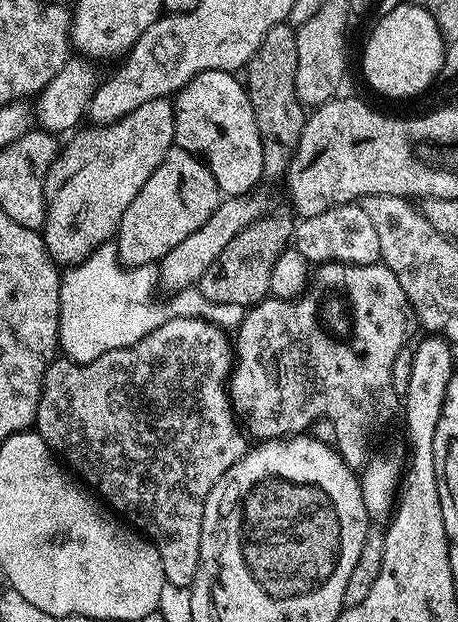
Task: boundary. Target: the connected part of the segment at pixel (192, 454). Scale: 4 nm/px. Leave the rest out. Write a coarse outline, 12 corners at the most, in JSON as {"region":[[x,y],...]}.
{"region":[[233,342],[47,365],[34,429],[189,588],[249,449]]}

